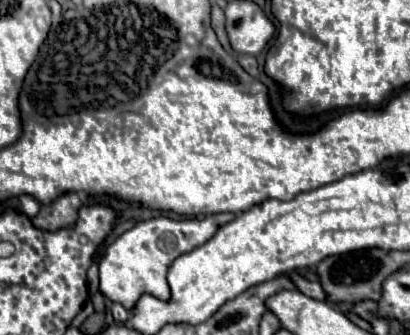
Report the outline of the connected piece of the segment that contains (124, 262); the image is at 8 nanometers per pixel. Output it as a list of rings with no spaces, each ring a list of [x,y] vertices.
[[[224,212],[210,214],[202,220],[170,220],[158,216],[136,222],[130,230],[126,230],[106,246],[102,258],[96,256],[100,270],[100,292],[112,302],[120,302],[126,310],[132,310],[132,304],[136,304],[136,300],[144,292],[160,296],[160,300],[168,300],[170,288],[166,282],[166,272],[172,260],[176,260],[180,252],[190,252],[192,248],[196,248],[196,244],[204,244],[204,240],[208,240],[208,236],[212,236],[212,232],[220,228],[220,224],[226,224],[234,218],[234,214]]]

